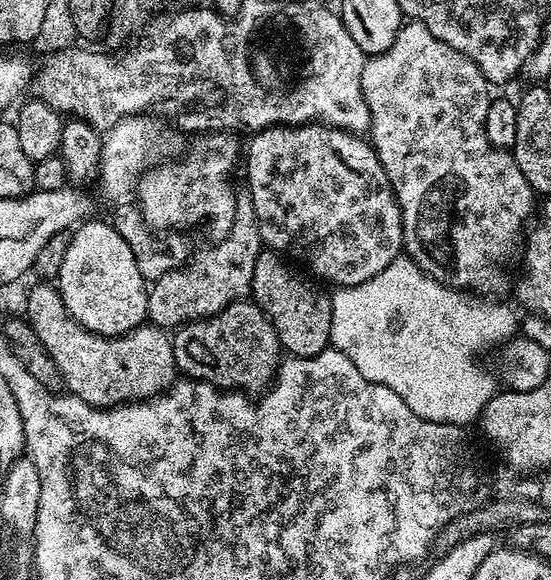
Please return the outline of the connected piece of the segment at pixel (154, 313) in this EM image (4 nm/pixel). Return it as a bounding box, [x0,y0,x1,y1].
[148,199,262,330]

